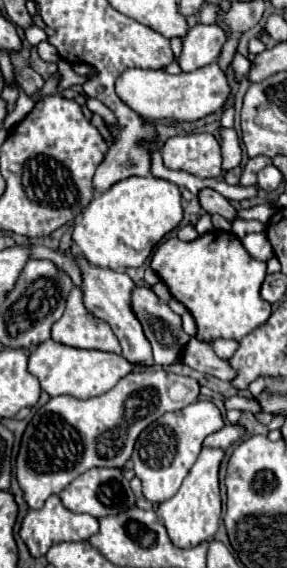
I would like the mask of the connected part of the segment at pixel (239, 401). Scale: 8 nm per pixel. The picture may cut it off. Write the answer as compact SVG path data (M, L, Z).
M233 395L233 397L225 399L225 407L227 409L239 409L239 411L251 411L253 415L257 415L257 413L263 411L259 407L259 403L255 403L253 397L245 397L245 395Z

